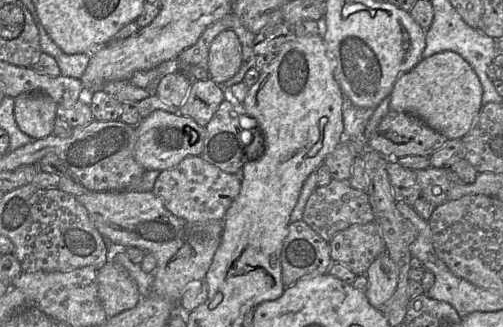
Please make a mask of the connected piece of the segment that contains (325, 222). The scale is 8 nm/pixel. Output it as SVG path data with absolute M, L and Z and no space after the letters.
M332 179L328 185L318 186L312 192L305 205L302 220L329 242L337 232L351 225L374 222L374 215L367 192L353 188L349 181Z

